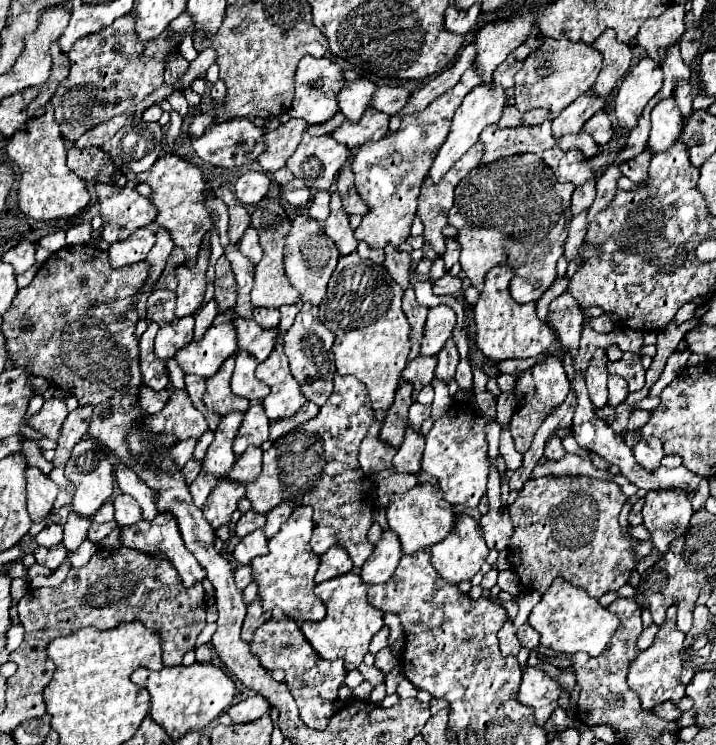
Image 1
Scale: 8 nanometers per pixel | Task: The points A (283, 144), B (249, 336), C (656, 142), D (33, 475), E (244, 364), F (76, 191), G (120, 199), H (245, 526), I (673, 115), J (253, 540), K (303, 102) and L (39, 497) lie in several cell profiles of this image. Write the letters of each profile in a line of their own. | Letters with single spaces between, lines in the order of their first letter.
A
B
C I
D L
E
F
G
H
J
K

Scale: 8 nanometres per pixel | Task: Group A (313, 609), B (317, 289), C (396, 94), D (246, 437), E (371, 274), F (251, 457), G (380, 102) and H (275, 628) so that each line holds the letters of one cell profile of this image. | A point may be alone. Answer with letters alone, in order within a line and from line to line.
A
B
C G
D
E
F
H

